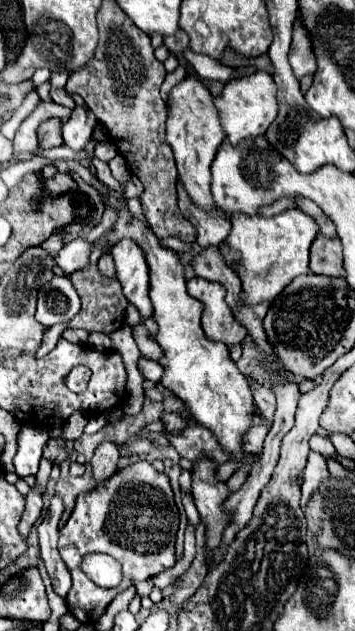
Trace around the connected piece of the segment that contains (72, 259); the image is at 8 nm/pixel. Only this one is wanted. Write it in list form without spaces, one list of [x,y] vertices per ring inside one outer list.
[[[77,238],[77,240],[67,242],[67,244],[59,250],[59,254],[55,256],[55,262],[57,262],[57,266],[59,266],[67,276],[71,276],[73,272],[77,272],[77,270],[89,266],[89,254],[91,254],[91,246],[89,246],[83,238]]]

